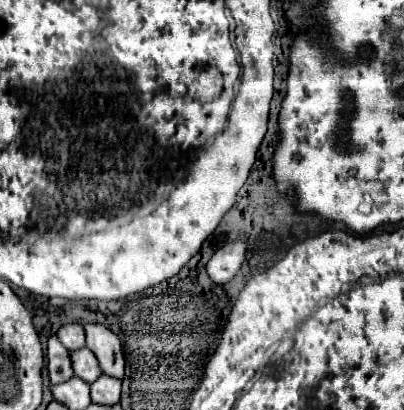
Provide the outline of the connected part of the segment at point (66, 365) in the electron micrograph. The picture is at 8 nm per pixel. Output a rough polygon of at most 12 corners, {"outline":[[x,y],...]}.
{"outline":[[54,336],[48,340],[50,384],[74,376],[70,352]]}

